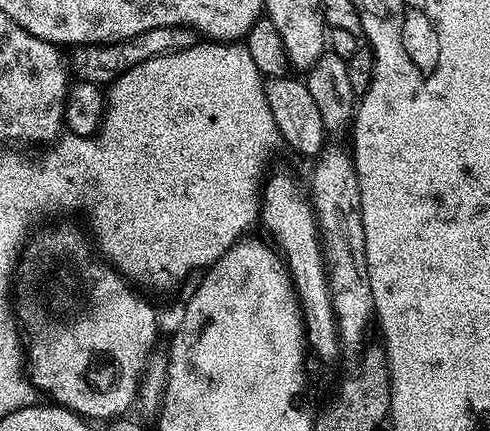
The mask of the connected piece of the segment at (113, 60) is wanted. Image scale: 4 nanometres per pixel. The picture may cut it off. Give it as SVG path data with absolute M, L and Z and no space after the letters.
M156 26L153 30L145 30L141 34L133 34L133 38L125 38L112 44L76 44L70 49L69 72L75 80L84 80L90 84L110 86L118 76L124 76L133 66L141 66L149 58L159 55L173 54L181 50L189 50L197 43L194 28L178 28L177 26Z

